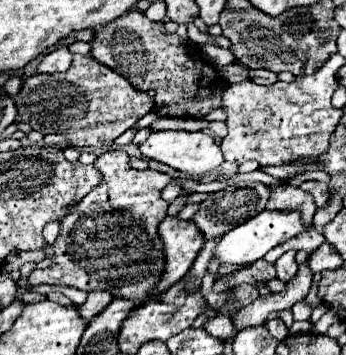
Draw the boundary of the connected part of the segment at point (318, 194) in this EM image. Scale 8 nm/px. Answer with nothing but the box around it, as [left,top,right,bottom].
[300,180,330,208]

